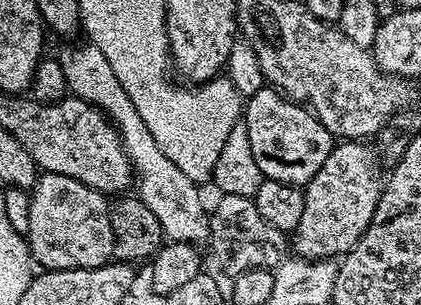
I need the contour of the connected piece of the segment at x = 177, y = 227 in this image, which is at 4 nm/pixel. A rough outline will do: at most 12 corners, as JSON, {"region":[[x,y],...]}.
{"region":[[94,43],[56,58],[69,94],[106,112],[137,198],[172,243],[205,244],[208,207],[148,133]]}

